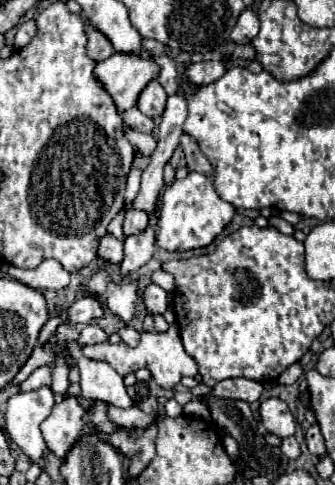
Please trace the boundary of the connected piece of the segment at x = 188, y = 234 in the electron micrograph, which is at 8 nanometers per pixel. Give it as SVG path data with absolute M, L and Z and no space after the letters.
M188 173L186 179L176 179L170 187L166 187L162 203L160 203L162 221L158 217L158 247L166 251L188 251L206 247L214 241L216 235L222 233L222 229L232 221L234 207L226 201L222 201L210 179L202 173Z

